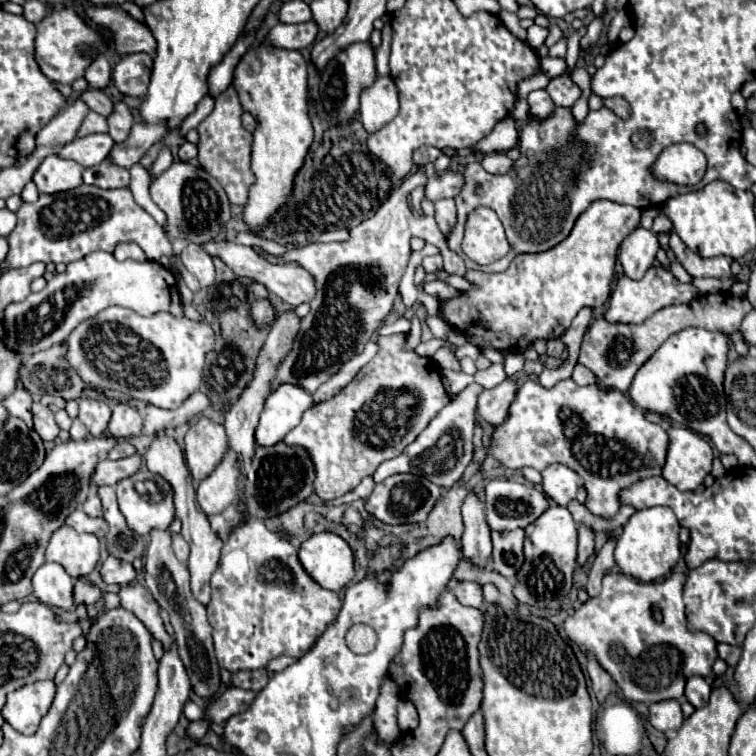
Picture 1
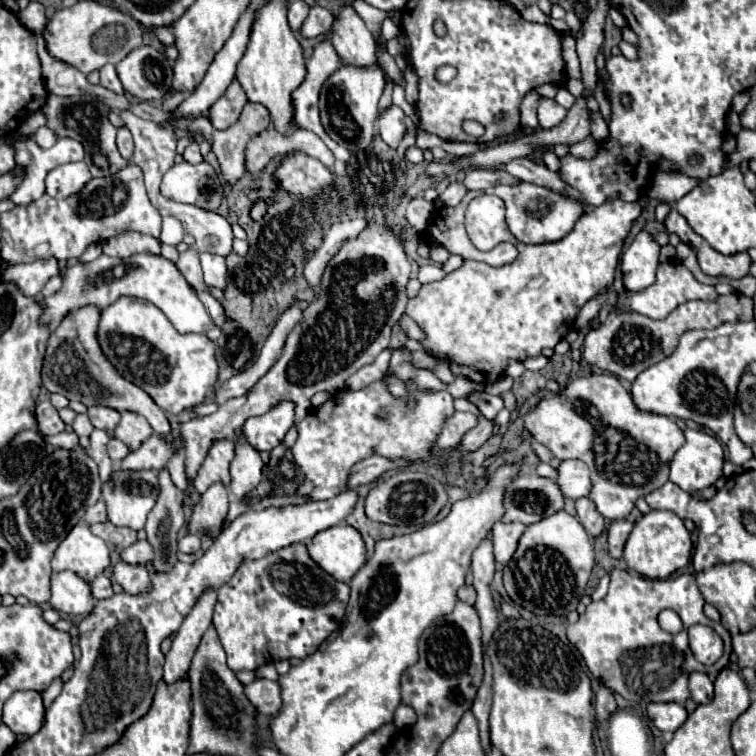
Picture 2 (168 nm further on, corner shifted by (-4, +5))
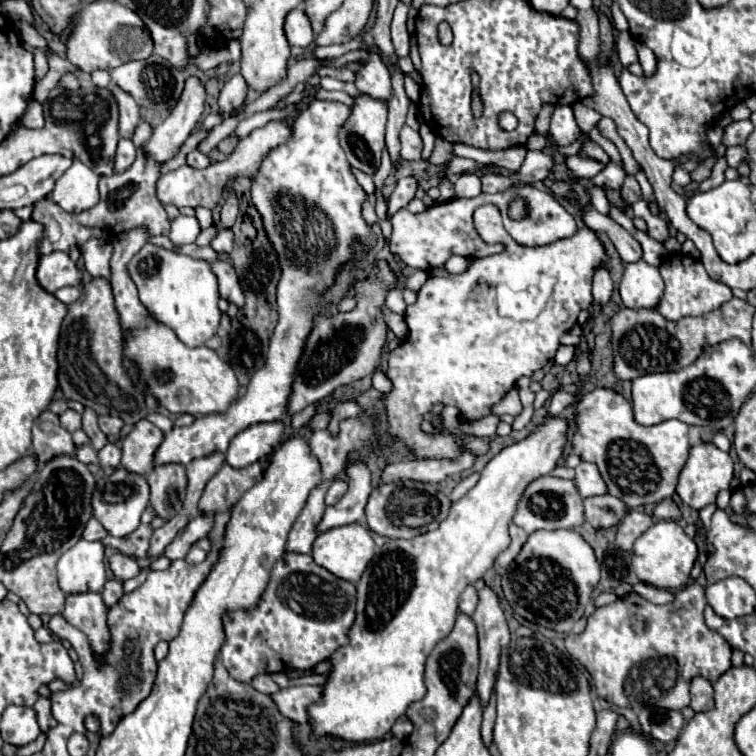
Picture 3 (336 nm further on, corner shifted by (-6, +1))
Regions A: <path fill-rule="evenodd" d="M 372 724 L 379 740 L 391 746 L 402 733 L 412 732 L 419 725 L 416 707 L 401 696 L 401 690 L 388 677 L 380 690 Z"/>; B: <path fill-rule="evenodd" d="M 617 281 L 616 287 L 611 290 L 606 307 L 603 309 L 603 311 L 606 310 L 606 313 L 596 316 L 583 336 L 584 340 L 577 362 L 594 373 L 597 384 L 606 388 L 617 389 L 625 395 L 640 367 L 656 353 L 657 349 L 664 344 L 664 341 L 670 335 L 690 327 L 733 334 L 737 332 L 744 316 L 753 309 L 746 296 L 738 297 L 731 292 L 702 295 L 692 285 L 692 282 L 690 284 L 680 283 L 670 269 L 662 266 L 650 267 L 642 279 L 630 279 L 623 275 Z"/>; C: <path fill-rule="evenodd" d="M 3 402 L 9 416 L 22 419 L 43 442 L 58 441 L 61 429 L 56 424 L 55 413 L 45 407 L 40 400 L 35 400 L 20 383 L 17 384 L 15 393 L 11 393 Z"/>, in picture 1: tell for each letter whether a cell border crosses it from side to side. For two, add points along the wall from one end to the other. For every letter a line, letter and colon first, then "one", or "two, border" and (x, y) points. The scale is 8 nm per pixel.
A: two, border (401, 696), (396, 705), (396, 721), (397, 727), (402, 732)
B: two, border (703, 295), (697, 296), (689, 302), (663, 306), (639, 323), (610, 322), (600, 316)
C: two, border (34, 399), (31, 407), (33, 429)

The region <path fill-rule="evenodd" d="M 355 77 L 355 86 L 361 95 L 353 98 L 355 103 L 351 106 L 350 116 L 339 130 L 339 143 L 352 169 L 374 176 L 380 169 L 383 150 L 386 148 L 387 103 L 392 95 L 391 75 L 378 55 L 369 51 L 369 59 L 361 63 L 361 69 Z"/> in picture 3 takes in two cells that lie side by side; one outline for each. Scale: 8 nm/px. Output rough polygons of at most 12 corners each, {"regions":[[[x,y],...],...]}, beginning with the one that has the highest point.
{"regions":[[[375,52],[361,63],[355,86],[374,100],[388,103],[390,70]],[[353,99],[339,130],[352,169],[374,176],[386,148],[387,103]]]}

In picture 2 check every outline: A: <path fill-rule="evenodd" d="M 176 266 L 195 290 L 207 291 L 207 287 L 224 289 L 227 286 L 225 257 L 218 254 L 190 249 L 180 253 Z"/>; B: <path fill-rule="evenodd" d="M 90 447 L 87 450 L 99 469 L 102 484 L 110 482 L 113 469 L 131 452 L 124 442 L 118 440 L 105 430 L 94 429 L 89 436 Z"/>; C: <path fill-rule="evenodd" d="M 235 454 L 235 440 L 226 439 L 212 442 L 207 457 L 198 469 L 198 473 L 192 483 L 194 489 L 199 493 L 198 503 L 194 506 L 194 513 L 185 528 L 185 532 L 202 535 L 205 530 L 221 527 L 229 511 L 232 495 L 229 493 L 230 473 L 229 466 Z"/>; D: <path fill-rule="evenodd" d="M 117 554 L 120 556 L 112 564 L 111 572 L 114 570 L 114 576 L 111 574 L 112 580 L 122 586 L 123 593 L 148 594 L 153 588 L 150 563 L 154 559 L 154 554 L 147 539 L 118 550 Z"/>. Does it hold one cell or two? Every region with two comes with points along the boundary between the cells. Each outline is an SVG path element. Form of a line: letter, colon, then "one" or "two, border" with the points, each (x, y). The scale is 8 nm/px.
A: two, border (199, 252), (198, 261), (203, 281), (207, 286)
B: two, border (112, 436), (106, 444), (106, 450), (108, 456), (117, 464)
C: two, border (228, 487), (221, 481), (214, 481), (199, 495)
D: two, border (117, 560), (133, 564), (149, 566)

